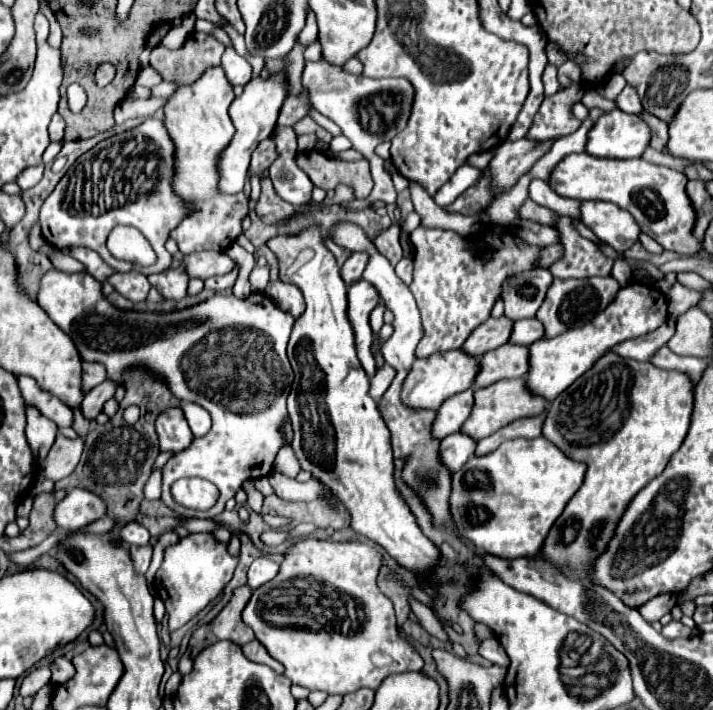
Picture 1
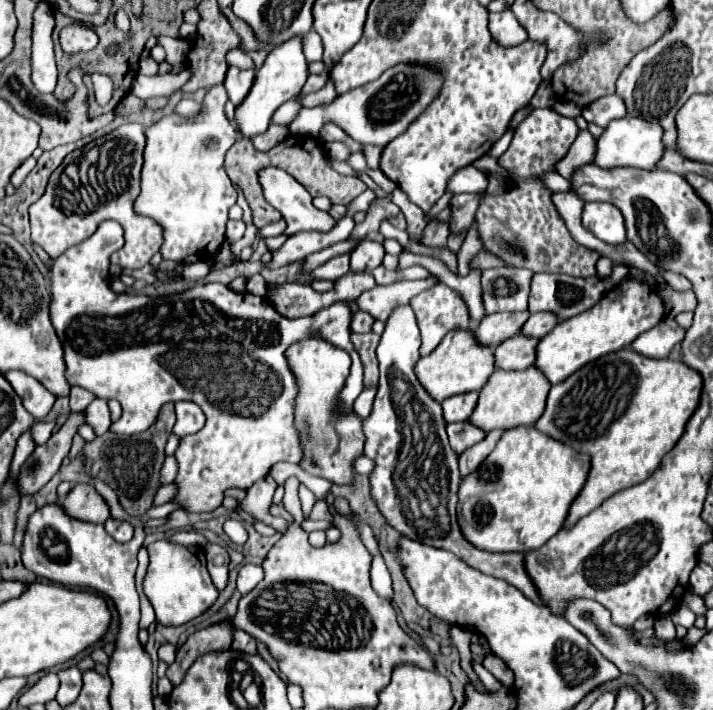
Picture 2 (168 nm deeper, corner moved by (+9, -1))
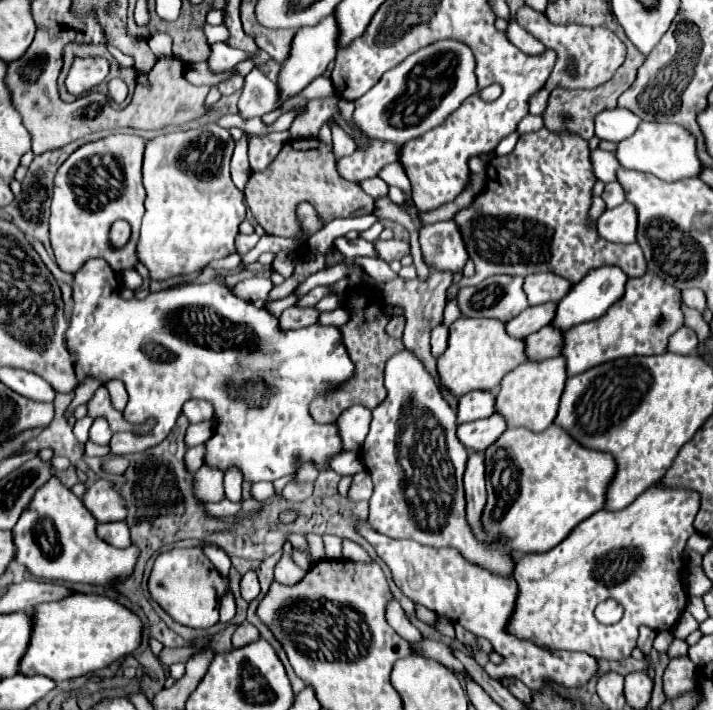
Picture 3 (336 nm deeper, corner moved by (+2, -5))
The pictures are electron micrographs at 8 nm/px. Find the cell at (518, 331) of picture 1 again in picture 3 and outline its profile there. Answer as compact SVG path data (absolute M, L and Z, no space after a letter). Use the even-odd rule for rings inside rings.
M600 266L592 272L588 272L588 276L584 276L584 280L580 280L578 284L572 286L570 294L564 296L564 300L560 300L558 308L556 308L556 316L552 320L552 326L558 330L568 330L580 322L588 322L588 320L596 320L598 316L602 316L616 300L622 298L624 294L624 286L626 286L628 276L616 268L616 266Z

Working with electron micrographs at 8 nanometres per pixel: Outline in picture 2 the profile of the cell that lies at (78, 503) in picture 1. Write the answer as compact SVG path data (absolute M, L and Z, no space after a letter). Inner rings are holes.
M77 484L63 502L65 512L73 518L81 518L85 522L103 524L111 514L103 496L95 490L93 484Z

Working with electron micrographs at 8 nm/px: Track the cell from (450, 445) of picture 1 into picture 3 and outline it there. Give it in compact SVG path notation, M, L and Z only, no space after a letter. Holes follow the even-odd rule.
M494 414L484 420L474 420L458 426L458 440L470 450L470 452L482 452L488 446L492 446L502 432L506 430L506 422L502 416Z

